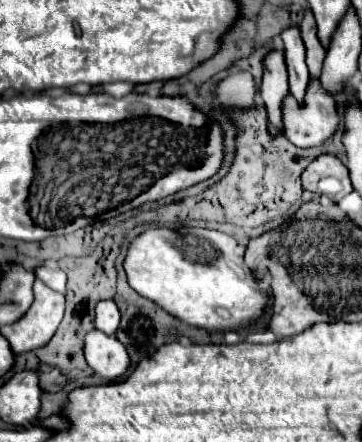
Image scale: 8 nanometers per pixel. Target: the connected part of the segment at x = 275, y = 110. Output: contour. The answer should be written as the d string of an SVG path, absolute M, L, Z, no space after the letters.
M270 50L264 58L262 68L264 68L264 76L260 84L260 96L268 112L268 128L272 130L272 134L280 134L282 132L282 98L290 92L284 52Z

